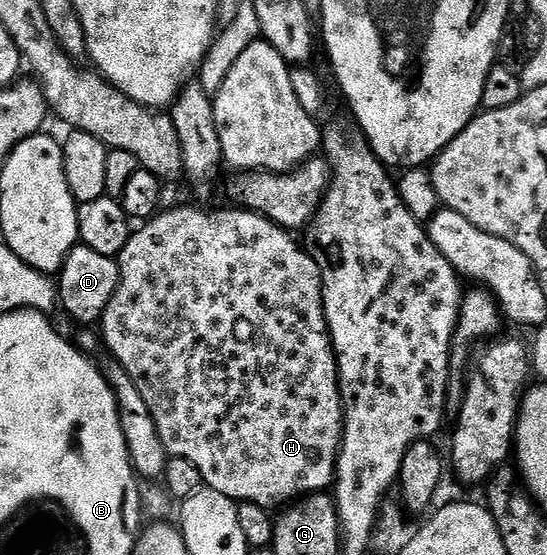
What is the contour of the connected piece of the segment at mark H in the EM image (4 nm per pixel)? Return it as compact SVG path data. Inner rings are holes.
M195 206L164 209L132 233L117 259L119 283L101 319L102 345L105 350L107 346L112 354L110 357L121 363L133 384L137 384L168 455L197 464L197 472L201 472L206 489L221 492L235 499L236 503L252 502L268 508L282 507L308 494L326 491L335 481L335 462L339 458L339 446L343 443L343 401L335 349L331 347L331 334L323 311L323 277L319 265L300 243L299 247L291 239L294 237L288 231L276 222L270 222L263 214L246 208L207 210L211 208Z

